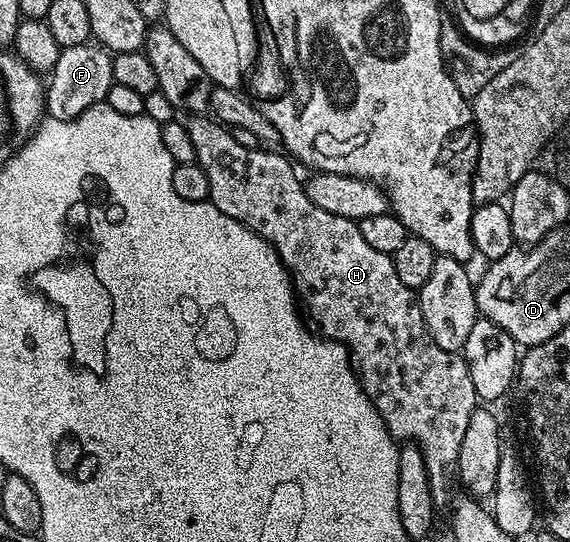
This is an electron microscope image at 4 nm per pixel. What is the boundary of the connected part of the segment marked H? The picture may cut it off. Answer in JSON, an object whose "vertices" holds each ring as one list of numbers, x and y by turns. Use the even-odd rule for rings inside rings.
{"vertices":[[204,114,193,115,187,121,187,126,190,142,194,142,196,163,202,166,202,170,206,170,206,182,210,182,208,200,214,206,218,206,218,210,222,210,222,214,230,214,230,218,234,218,238,222,242,222,242,226,254,230,254,234,261,236,280,255,280,261,282,261,292,277,294,292,298,297,298,304,302,309,303,319,311,325,317,336,323,336,326,340,336,340,339,344,345,344,349,350,356,377,360,379,360,385,363,386,365,394,368,395,370,402,378,410,382,422,386,422,386,430,390,433,393,440,397,442,411,442,420,448,420,453,426,462,426,470,428,471,430,494,434,498,437,509,447,509,450,504,448,487,454,484,453,476,456,459,458,458,458,450,462,450,462,438,466,434,466,425,470,422,470,414,474,414,474,410,478,407,474,381,470,379,468,363,464,360,463,355,442,350,436,345,434,338,430,338,428,327,422,318,422,310,420,309,417,293,413,289,407,288,398,279,398,270,394,270,392,258,386,254,382,254,382,250,374,250,374,246,369,246,366,238,362,238,362,230,359,223,350,218,338,218,338,214,330,214,328,211,319,208,319,206,314,206,314,202,310,202,302,180,296,177,296,172,292,169,294,167,293,161,287,155,281,154,276,150,261,150,260,148,243,149,241,144,234,140,231,131,225,125]]}

